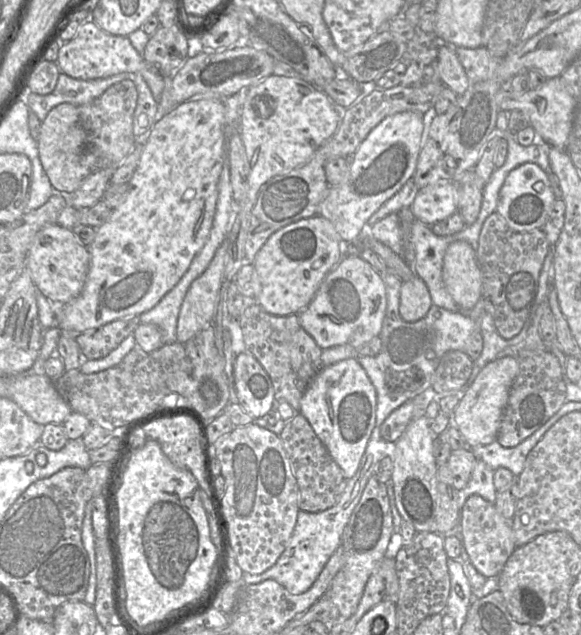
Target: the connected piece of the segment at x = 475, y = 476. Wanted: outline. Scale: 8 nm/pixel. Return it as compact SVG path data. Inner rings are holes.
M482 460L476 462L469 482L464 488L458 490L457 502L460 510L471 495L480 495L495 504L497 490L493 482L493 475L494 470L486 463Z

